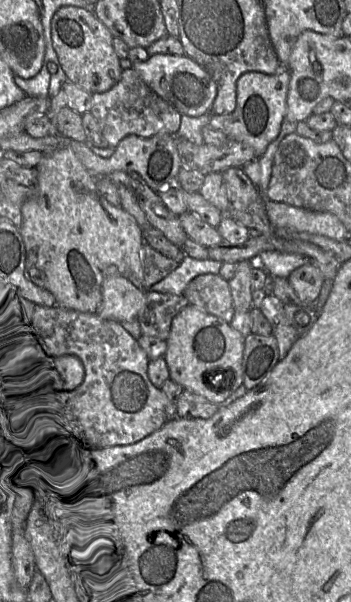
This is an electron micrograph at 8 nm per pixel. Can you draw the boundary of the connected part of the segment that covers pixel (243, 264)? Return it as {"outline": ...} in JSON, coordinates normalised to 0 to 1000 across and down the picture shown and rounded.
{"outline":[[[689,432],[675,437],[667,458],[650,467],[670,518],[709,518],[729,507],[732,488],[712,470],[724,434]]]}

